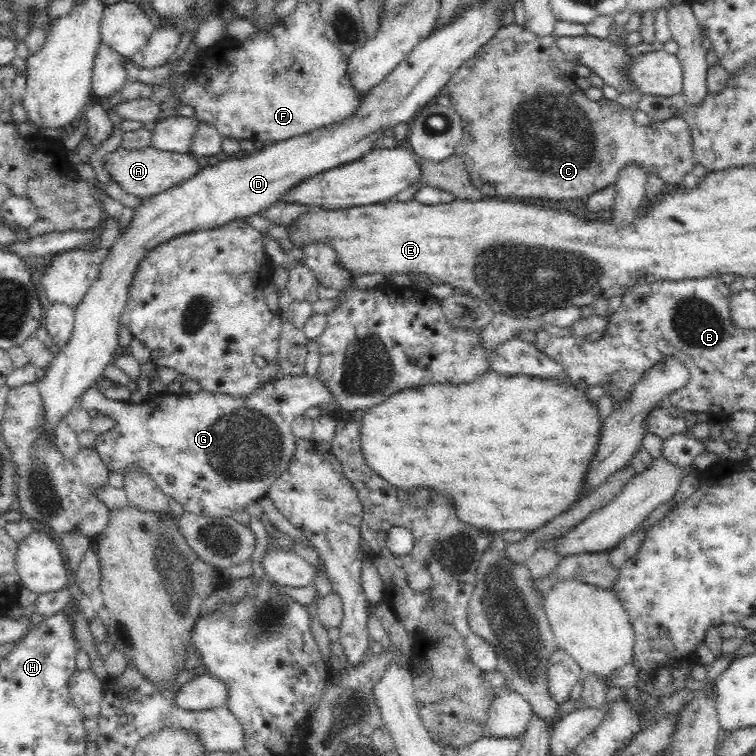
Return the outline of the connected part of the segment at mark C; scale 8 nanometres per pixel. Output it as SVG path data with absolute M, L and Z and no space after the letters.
M513 23L504 25L498 29L498 32L472 57L467 63L464 63L452 76L448 82L447 88L450 92L452 106L456 113L460 115L463 126L461 139L457 142L455 154L464 160L469 177L476 185L476 188L486 196L486 198L496 196L496 198L548 198L548 200L566 200L566 198L587 198L588 194L602 190L609 184L615 184L620 170L628 164L635 162L642 168L645 168L649 174L656 174L658 178L664 180L666 187L680 185L682 178L688 174L695 165L694 151L692 151L692 135L688 123L680 114L672 116L666 120L650 123L650 125L638 124L632 117L633 110L629 107L620 105L615 100L602 98L598 101L592 101L586 97L585 92L574 84L574 63L567 59L567 56L560 51L556 44L554 34L540 36L534 34L523 24Z

